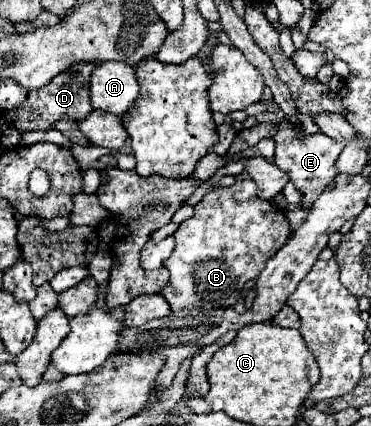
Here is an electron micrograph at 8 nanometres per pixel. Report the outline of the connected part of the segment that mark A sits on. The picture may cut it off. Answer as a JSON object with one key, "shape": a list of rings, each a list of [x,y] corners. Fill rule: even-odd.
{"shape":[[[120,61],[96,65],[90,79],[90,101],[94,109],[122,115],[138,97],[138,81],[134,69]]]}

